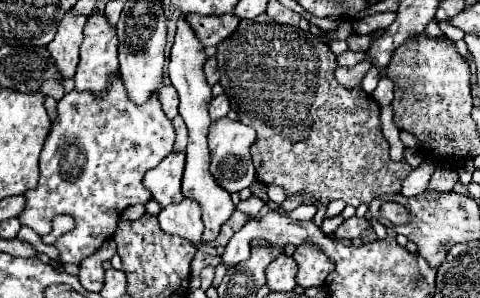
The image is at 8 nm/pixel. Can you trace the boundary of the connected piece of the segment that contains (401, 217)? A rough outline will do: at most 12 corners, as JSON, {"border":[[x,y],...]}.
{"border":[[386,202],[382,214],[392,224],[404,224],[410,220],[408,212],[396,202]]}

